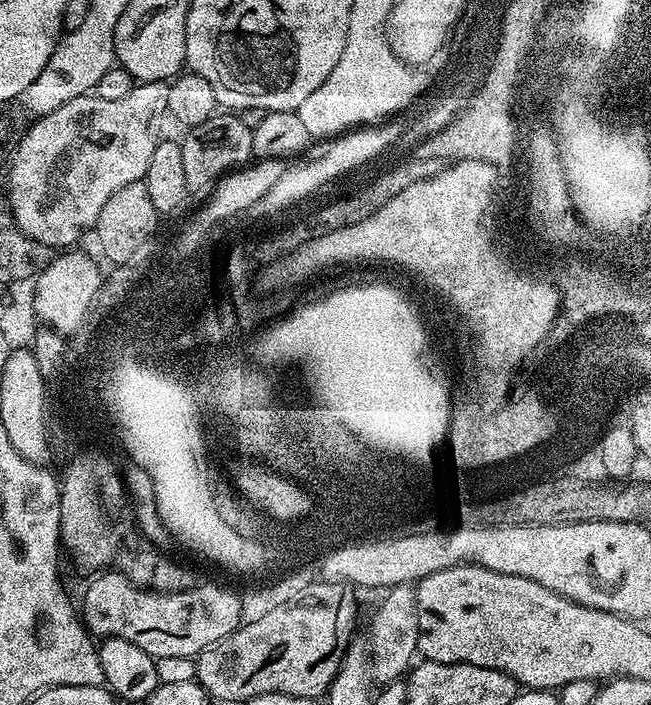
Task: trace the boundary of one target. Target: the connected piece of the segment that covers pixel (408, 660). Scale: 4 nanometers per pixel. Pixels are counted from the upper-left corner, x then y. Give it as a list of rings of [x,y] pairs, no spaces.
[[[400,584],[397,588],[387,589],[383,593],[380,605],[372,616],[372,625],[368,628],[368,648],[370,653],[370,676],[377,685],[392,684],[401,679],[413,667],[418,649],[416,643],[420,637],[418,630],[418,606],[416,589],[410,584]]]

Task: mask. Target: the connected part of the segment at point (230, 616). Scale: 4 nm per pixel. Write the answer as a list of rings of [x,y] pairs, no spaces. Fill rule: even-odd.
[[[104,570],[99,574],[93,575],[92,580],[88,584],[88,589],[84,592],[84,612],[82,608],[82,623],[89,633],[96,638],[122,638],[126,642],[134,642],[134,646],[138,646],[138,650],[146,650],[146,654],[150,654],[154,658],[161,656],[187,656],[197,657],[200,653],[205,652],[207,648],[212,647],[213,644],[218,643],[220,640],[225,640],[228,635],[242,623],[240,617],[240,600],[228,588],[223,588],[220,584],[204,584],[204,582],[197,583],[194,588],[187,588],[181,592],[149,592],[147,588],[139,588],[130,583],[127,578],[120,572],[115,570]]]

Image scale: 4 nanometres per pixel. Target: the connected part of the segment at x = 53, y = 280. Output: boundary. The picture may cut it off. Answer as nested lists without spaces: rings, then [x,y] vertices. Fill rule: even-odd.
[[[64,250],[46,266],[46,270],[36,277],[34,290],[34,310],[37,321],[47,326],[57,334],[71,334],[79,332],[85,327],[85,318],[94,305],[93,292],[96,289],[95,265],[97,261],[84,252]]]

